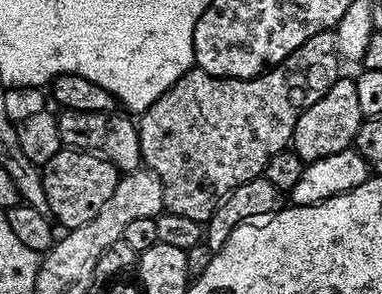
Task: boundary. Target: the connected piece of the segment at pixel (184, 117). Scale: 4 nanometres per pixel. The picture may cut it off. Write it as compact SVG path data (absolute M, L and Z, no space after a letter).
M322 30L317 32L317 36L309 36L309 40L305 40L305 44L301 44L301 48L289 52L289 56L285 56L285 60L281 60L279 65L271 67L270 70L264 70L263 73L255 78L219 78L216 75L209 75L198 68L187 70L185 76L181 76L181 80L177 80L177 84L169 87L145 113L138 115L137 118L143 166L153 171L161 180L163 185L163 205L166 213L185 216L188 220L197 220L204 224L208 222L220 202L233 192L233 188L260 177L263 169L269 164L269 160L273 156L277 156L277 152L288 149L293 136L293 128L297 124L301 112L305 112L305 108L309 108L309 104L317 104L317 100L321 100L321 96L325 96L325 92L329 92L329 88L333 88L335 81L341 77L339 65L341 65L341 59L339 57L339 49L335 43L335 35L331 30Z

